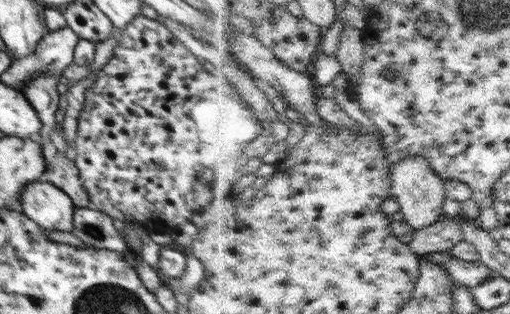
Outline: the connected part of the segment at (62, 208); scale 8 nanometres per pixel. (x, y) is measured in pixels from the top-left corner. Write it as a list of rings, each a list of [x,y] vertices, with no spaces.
[[[37,181],[21,193],[22,213],[46,232],[74,231],[75,205],[70,196],[50,182]]]

